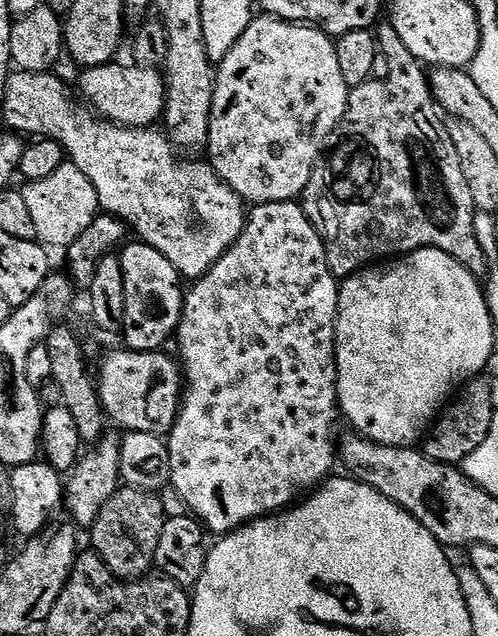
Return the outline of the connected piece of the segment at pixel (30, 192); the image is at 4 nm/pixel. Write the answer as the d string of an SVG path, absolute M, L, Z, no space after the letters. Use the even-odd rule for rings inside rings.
M62 163L55 171L51 171L45 179L28 182L24 186L27 211L35 223L37 241L46 246L61 245L68 247L85 229L94 224L93 216L99 213L95 187L91 187L91 179L79 171L72 163Z

